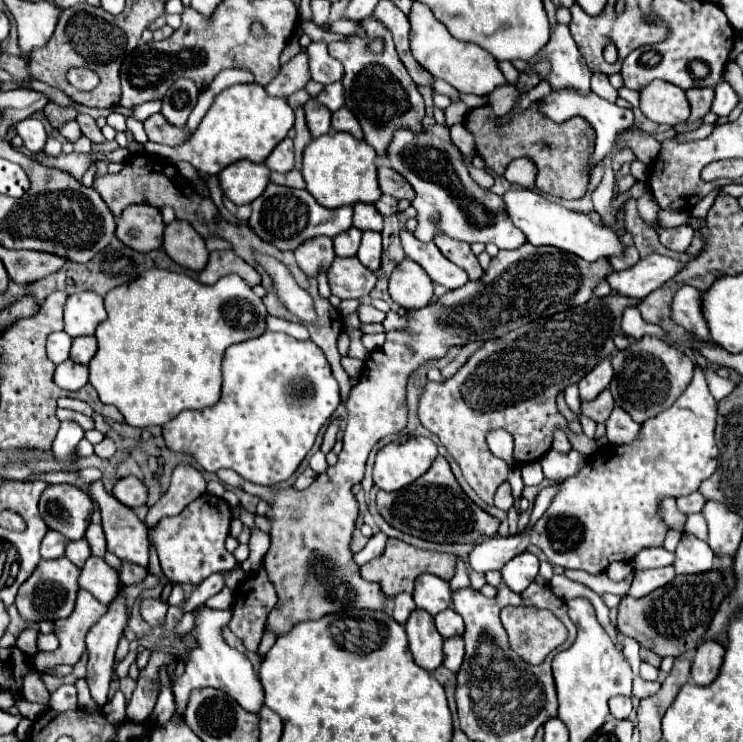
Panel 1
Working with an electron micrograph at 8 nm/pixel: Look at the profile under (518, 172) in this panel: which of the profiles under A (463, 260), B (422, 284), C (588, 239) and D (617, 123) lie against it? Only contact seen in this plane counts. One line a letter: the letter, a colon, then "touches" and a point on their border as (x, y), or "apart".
A: apart
B: apart
C: touches (529, 188)
D: apart

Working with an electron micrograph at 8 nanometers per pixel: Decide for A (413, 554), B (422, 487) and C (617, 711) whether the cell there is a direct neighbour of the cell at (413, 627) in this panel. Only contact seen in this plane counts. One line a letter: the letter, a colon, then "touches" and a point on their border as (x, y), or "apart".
A: apart
B: apart
C: apart

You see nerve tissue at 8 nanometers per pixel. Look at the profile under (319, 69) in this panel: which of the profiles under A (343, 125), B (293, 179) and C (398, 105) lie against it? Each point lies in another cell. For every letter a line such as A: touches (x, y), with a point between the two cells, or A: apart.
A: apart
B: apart
C: touches (336, 59)

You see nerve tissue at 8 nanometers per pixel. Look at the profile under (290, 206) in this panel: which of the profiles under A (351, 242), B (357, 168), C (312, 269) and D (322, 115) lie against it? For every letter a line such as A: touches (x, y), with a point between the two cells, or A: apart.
A: touches (343, 231)
B: touches (323, 205)
C: touches (313, 237)
D: apart

